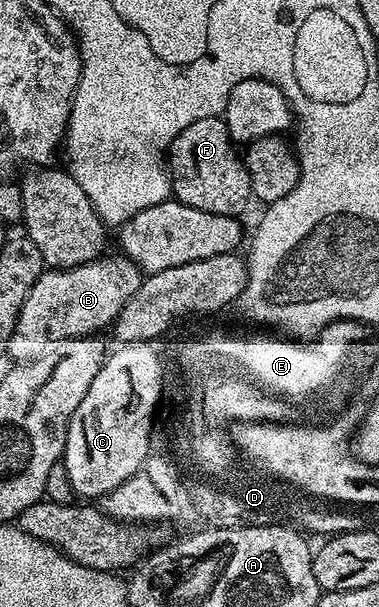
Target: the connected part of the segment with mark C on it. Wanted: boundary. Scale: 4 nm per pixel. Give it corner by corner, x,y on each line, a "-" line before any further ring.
154,343
125,344
115,349
104,359
97,378
85,390
81,406
73,414
67,427
67,437
63,447
62,463
69,474
76,497
87,502
95,502
108,496
121,482
135,475
144,467
147,451
151,448
151,419
155,416
155,407
163,393
163,361

